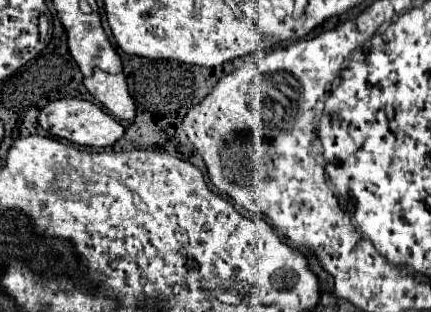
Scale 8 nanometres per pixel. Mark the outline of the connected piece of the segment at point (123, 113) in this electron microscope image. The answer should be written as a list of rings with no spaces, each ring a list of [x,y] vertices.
[[[95,69],[91,77],[83,79],[83,85],[99,103],[103,103],[109,109],[111,115],[125,121],[135,119],[135,103],[127,91],[123,73],[111,75]]]

